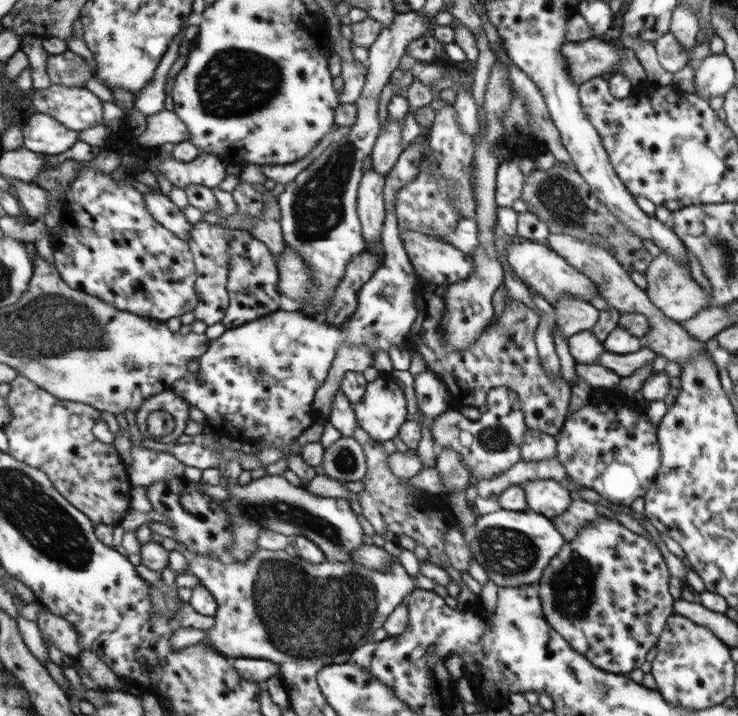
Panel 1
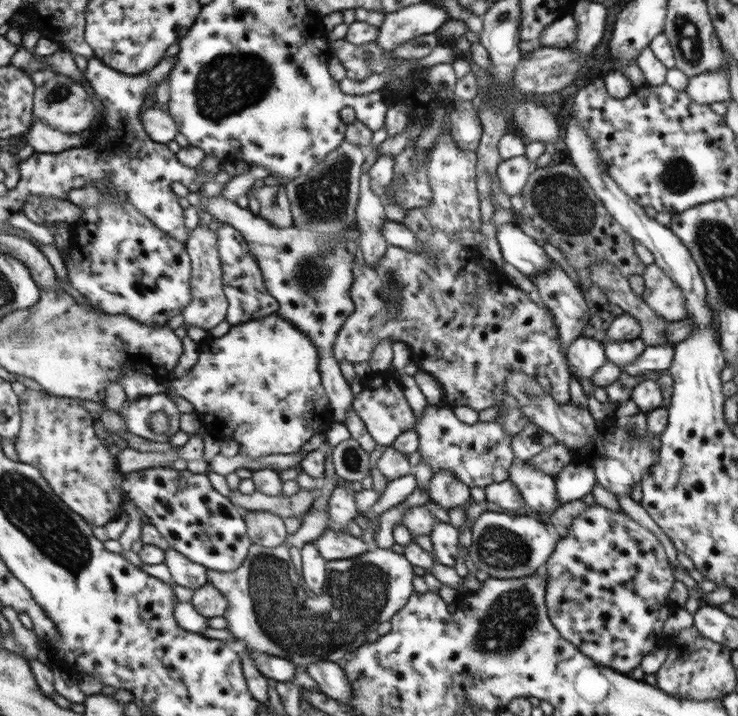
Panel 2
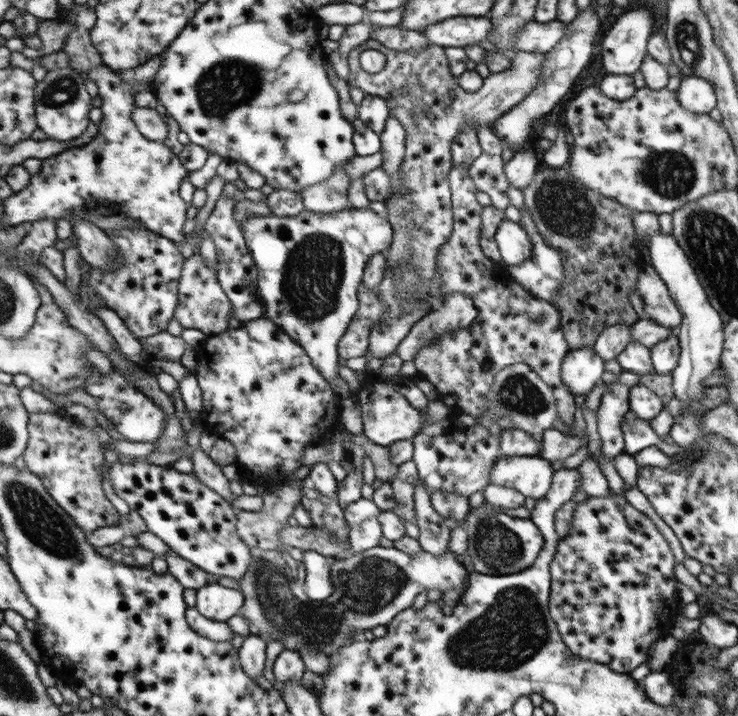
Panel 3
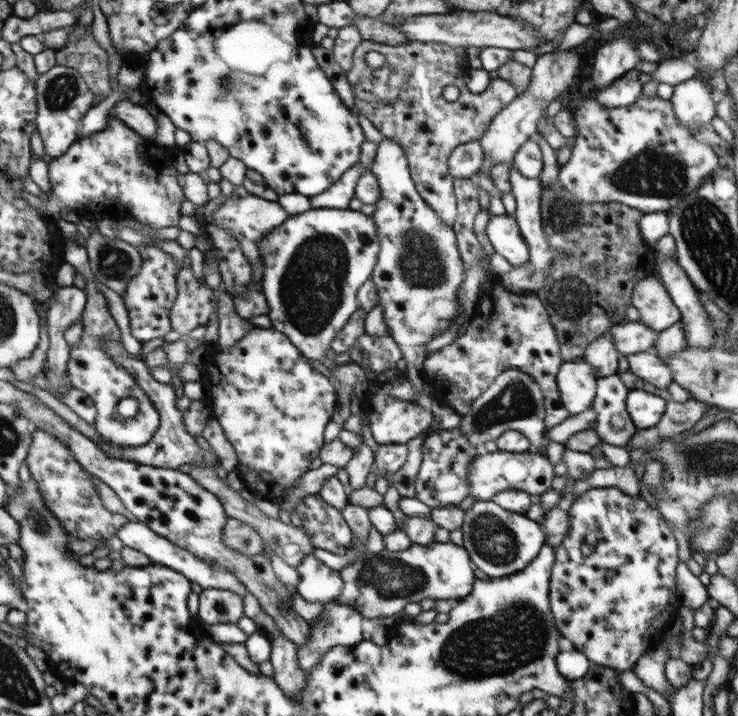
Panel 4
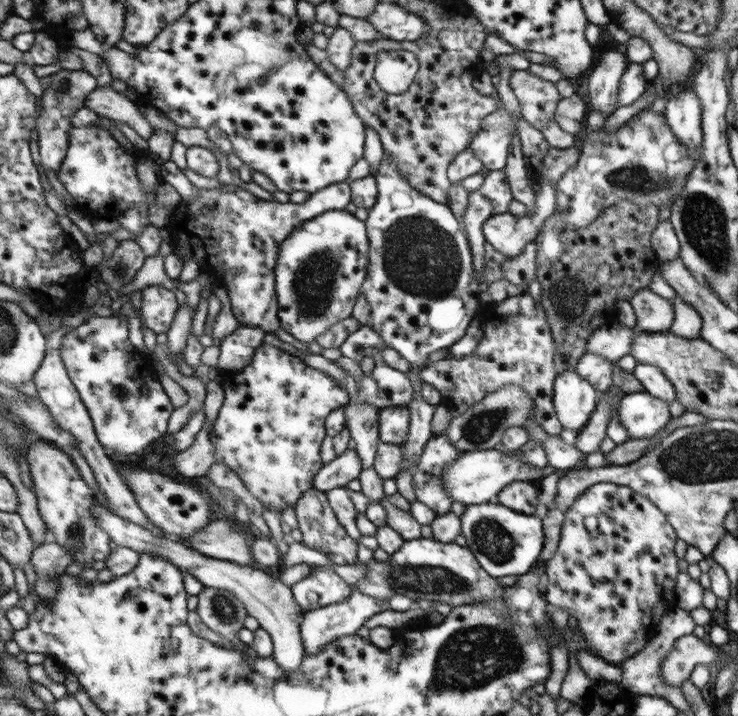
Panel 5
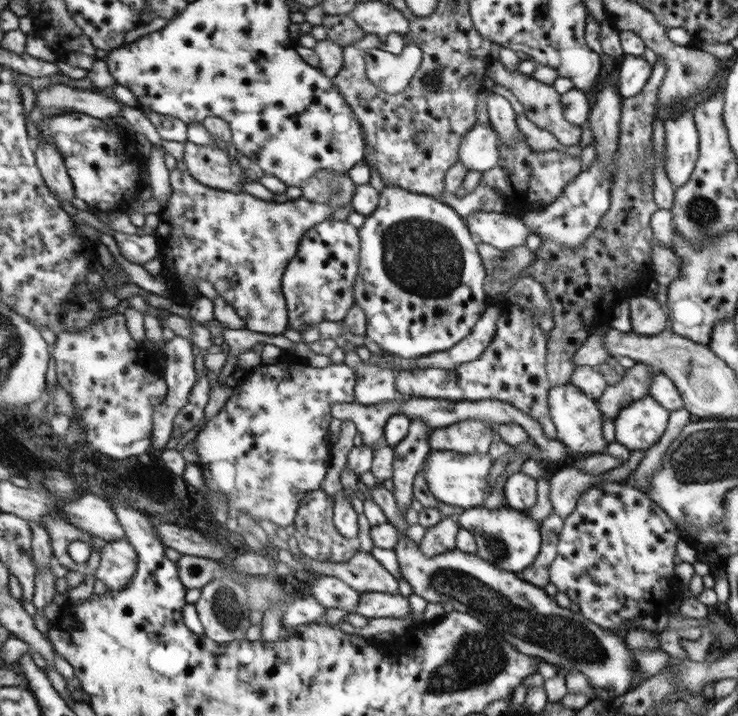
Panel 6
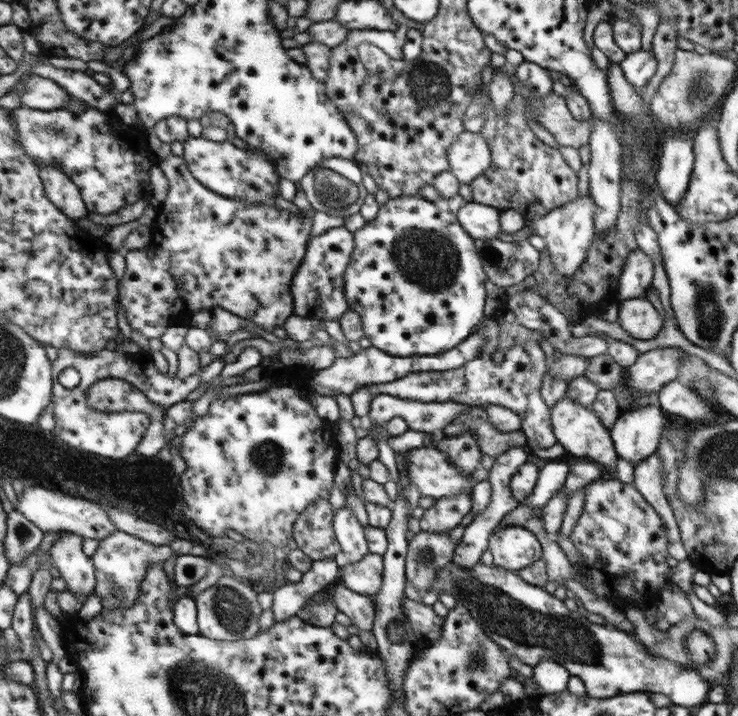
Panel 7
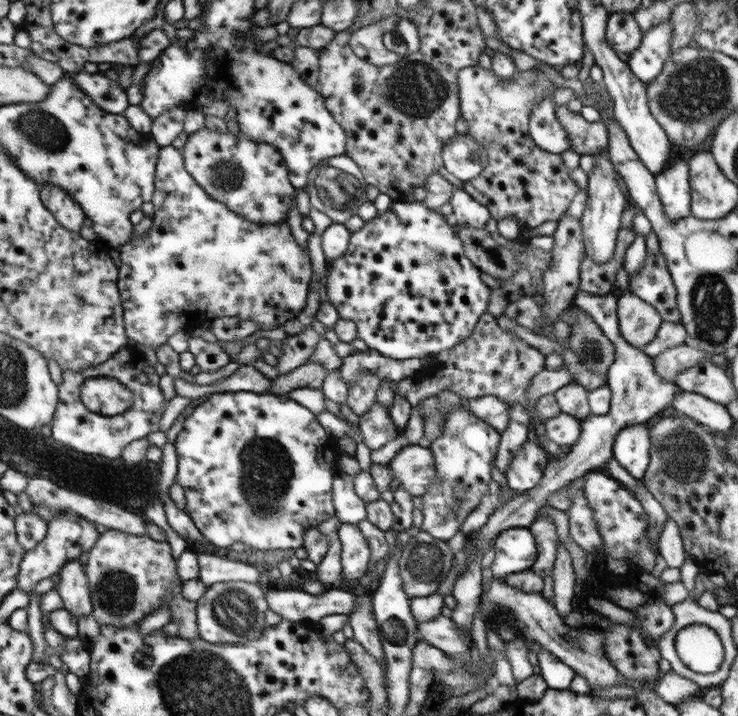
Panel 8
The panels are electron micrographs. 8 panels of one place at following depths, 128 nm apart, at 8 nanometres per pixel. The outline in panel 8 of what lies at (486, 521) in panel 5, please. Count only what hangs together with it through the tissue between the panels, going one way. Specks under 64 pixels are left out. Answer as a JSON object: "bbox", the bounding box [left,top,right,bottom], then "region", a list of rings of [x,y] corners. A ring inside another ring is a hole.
{"bbox":[491,527,538,578],"region":[[[514,527],[495,537],[494,562],[491,565],[493,578],[516,574],[530,569],[538,558],[538,542],[530,528]]]}

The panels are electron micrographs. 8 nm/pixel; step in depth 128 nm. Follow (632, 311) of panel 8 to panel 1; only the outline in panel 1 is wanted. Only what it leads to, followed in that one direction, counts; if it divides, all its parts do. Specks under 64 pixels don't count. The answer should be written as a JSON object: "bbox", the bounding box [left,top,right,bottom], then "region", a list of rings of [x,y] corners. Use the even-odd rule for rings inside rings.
{"bbox":[644,251,708,324],"region":[[[662,251],[654,257],[644,273],[647,280],[645,291],[648,298],[671,320],[682,324],[699,315],[707,306],[708,294],[704,292],[704,288],[690,276],[688,267],[680,259],[672,257],[670,253]]]}

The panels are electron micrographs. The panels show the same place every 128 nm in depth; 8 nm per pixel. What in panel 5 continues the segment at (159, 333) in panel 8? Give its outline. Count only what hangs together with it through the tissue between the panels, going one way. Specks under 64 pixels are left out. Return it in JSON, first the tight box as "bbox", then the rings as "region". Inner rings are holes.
{"bbox":[164,181,351,333],"region":[[[349,181],[330,184],[328,187],[310,194],[306,202],[294,204],[294,202],[281,203],[278,201],[266,201],[256,197],[248,190],[241,187],[233,192],[223,192],[218,188],[198,189],[198,194],[192,200],[182,200],[175,207],[174,216],[164,226],[171,234],[172,246],[176,252],[181,251],[180,260],[186,264],[188,260],[194,260],[202,270],[214,276],[215,284],[226,287],[226,293],[230,297],[232,313],[240,325],[251,326],[262,329],[266,333],[273,333],[279,328],[277,318],[276,298],[276,261],[278,261],[278,251],[280,243],[284,242],[288,235],[292,234],[292,229],[304,220],[310,220],[326,211],[345,209],[351,202],[351,188]]]}

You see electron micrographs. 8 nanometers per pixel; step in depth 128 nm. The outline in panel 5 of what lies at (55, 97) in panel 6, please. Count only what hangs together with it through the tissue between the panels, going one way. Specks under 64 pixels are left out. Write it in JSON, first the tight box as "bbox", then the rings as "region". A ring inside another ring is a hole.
{"bbox":[88,86,152,140],"region":[[[102,86],[92,92],[88,102],[88,107],[98,115],[128,124],[140,138],[148,140],[152,136],[152,125],[142,115],[140,105],[116,92],[110,86]]]}

